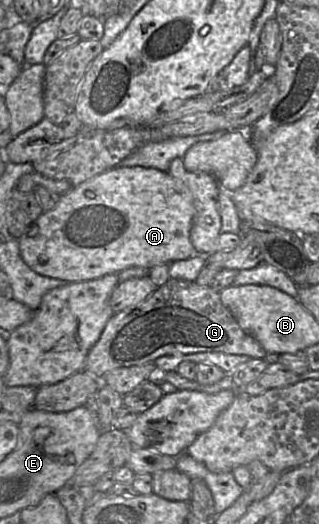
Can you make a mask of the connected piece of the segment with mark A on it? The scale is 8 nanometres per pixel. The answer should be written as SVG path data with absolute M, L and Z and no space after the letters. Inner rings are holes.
M117 166L84 181L78 186L72 187L66 193L60 195L55 207L49 211L43 211L42 214L25 230L23 235L18 238L20 255L26 265L34 272L50 278L64 280L66 282L95 280L108 274L119 273L130 267L144 267L151 269L157 265L170 264L178 260L186 260L199 254L190 240L193 215L194 205L192 194L179 179L176 179L167 172L156 168ZM86 191L93 192L94 198L86 197Z

